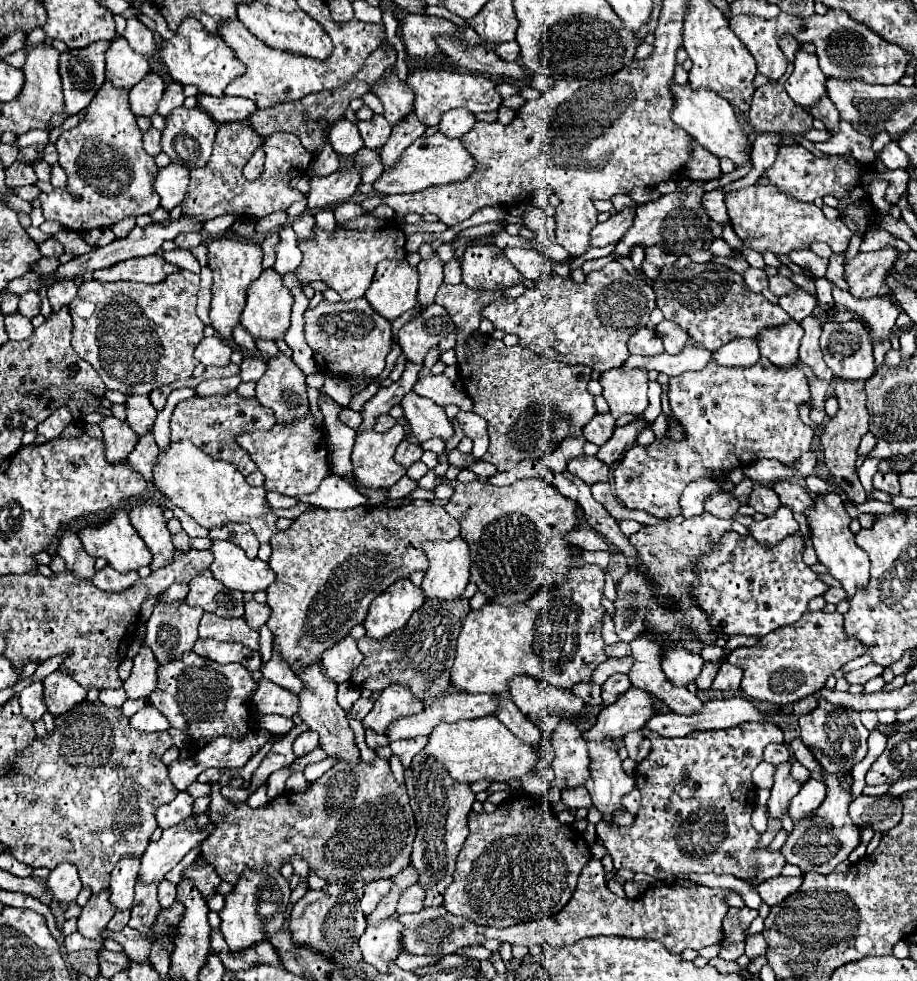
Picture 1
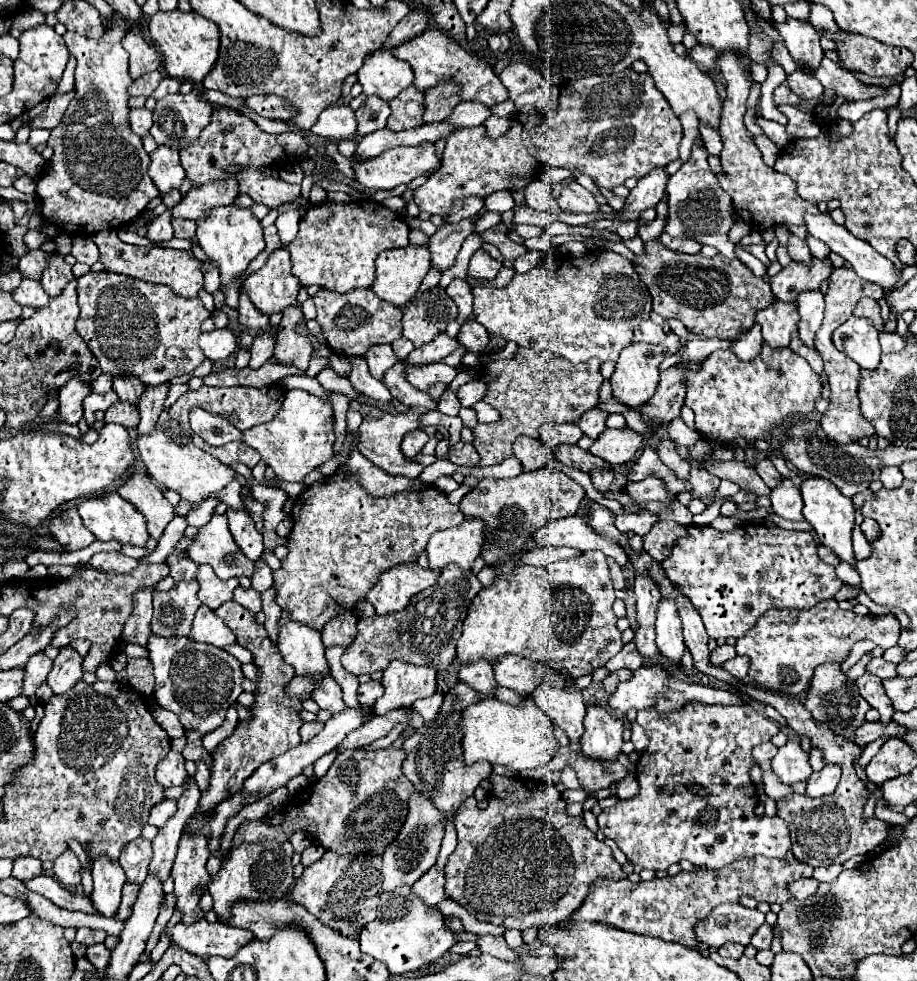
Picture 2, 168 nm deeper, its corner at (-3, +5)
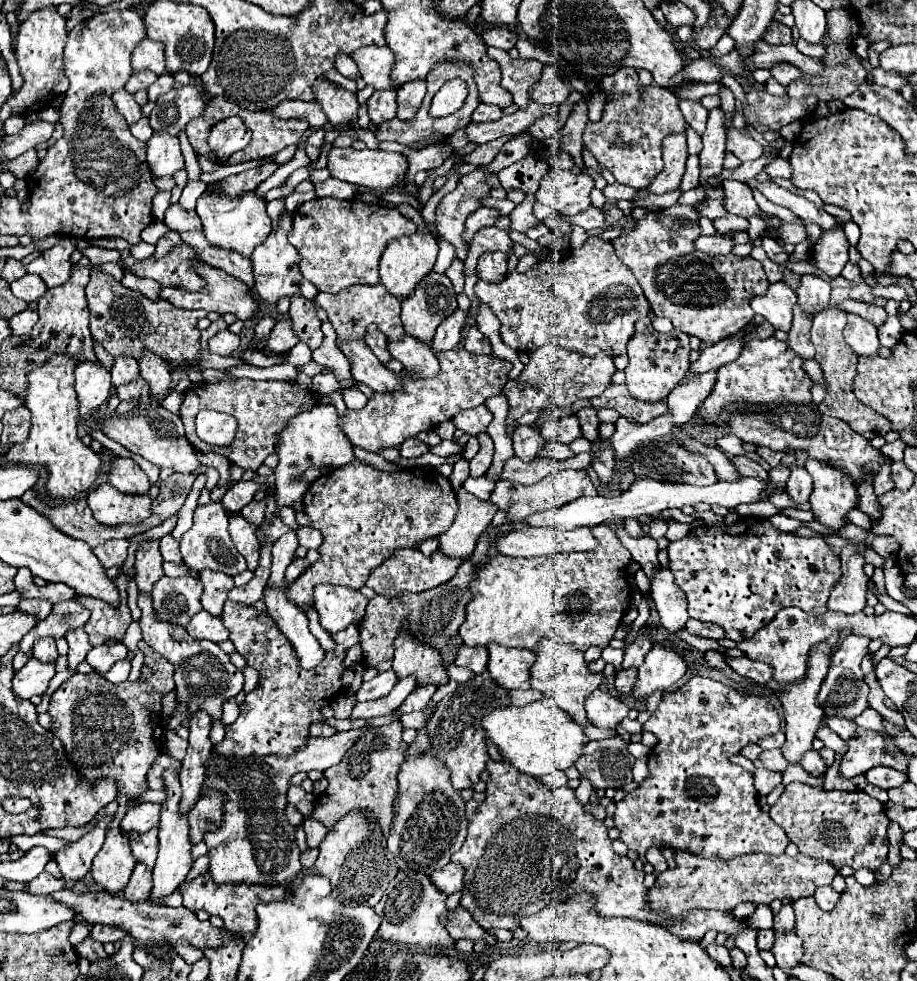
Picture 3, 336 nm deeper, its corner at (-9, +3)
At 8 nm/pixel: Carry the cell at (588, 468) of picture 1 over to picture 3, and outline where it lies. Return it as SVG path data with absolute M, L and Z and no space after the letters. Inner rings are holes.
M547 442L545 448L541 450L541 456L543 458L565 460L565 458L571 458L573 456L573 450L567 444L561 444L561 442Z

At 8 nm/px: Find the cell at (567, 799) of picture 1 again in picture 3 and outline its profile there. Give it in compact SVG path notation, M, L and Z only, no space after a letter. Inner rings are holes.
M597 750L591 756L579 756L575 768L581 778L587 778L597 790L623 788L631 782L631 766L635 758L627 750Z

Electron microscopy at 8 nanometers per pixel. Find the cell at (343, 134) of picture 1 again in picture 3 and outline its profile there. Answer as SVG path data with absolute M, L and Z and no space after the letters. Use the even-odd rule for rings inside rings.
M321 82L315 86L315 98L333 128L349 128L357 122L359 102L355 102L353 92L331 82Z

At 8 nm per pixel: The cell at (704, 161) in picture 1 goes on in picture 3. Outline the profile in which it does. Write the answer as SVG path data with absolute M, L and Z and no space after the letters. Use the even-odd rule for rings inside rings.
M679 100L679 108L687 120L687 124L697 132L703 134L705 130L705 120L707 120L707 110L699 102L683 102Z

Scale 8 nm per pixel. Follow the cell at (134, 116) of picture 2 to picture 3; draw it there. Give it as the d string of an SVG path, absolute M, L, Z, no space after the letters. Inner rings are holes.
M119 90L113 94L113 102L117 106L117 110L125 116L125 120L129 124L133 122L139 122L143 118L143 112L141 112L141 106L133 100L133 94L129 94L127 90Z

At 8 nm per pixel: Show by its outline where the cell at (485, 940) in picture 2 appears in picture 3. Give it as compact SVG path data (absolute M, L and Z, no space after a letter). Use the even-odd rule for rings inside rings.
M461 906L455 910L455 912L449 912L447 916L447 930L449 934L459 940L459 938L467 938L467 940L473 940L473 942L479 942L483 940L485 944L497 944L497 938L493 934L489 934L487 930L483 930L475 920L473 916L463 910Z

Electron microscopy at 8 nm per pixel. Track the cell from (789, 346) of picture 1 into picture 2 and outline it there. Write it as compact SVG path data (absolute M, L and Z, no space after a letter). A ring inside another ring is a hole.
M775 300L769 304L769 308L757 310L757 318L763 330L763 340L771 348L781 348L789 346L791 334L797 330L797 306L795 304L785 304L783 300Z

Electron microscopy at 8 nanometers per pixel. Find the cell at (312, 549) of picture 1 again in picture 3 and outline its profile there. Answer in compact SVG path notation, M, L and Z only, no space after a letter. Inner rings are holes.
M353 460L347 466L335 468L331 474L317 478L309 486L303 504L305 504L303 512L307 514L311 526L319 530L323 536L323 544L317 548L317 552L321 554L319 560L311 564L295 582L287 586L289 602L297 604L297 608L303 612L313 608L315 604L313 590L317 584L343 584L359 590L361 586L365 586L371 570L381 566L387 558L391 558L397 548L417 548L421 542L441 536L451 526L459 510L451 482L443 478L437 470L411 468L411 470L387 474L359 460Z

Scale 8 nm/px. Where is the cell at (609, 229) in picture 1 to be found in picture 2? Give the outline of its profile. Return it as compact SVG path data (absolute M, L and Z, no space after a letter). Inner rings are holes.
M655 168L647 176L643 176L637 186L629 192L627 204L621 210L621 220L633 220L637 218L643 210L657 206L657 202L665 194L665 184L669 182L669 174L665 168Z

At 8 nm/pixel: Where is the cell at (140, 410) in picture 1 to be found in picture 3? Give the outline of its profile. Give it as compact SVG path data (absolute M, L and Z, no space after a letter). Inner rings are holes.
M115 358L115 364L111 368L113 386L117 388L135 378L139 378L139 362L135 358Z

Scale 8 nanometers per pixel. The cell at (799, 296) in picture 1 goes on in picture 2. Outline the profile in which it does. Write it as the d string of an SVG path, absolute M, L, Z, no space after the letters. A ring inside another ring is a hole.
M813 258L809 264L791 262L787 268L783 268L777 276L771 278L771 290L775 298L793 302L805 290L819 290L821 282L827 280L831 272L833 264L829 258Z

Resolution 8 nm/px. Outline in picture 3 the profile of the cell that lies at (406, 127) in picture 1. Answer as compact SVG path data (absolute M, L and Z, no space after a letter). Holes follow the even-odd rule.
M407 82L397 90L397 118L407 122L413 120L417 110L421 108L425 96L425 82Z

